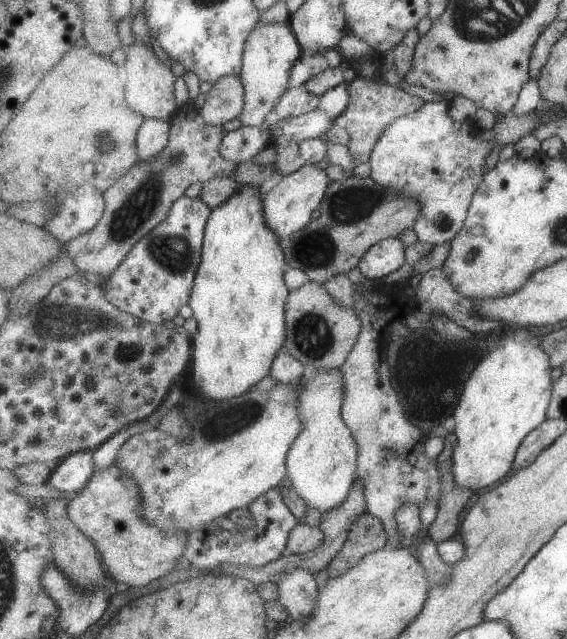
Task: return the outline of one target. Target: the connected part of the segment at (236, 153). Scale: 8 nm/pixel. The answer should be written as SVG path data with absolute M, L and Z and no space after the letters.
M242 126L238 130L225 134L221 144L221 156L237 165L249 163L271 144L267 128Z

